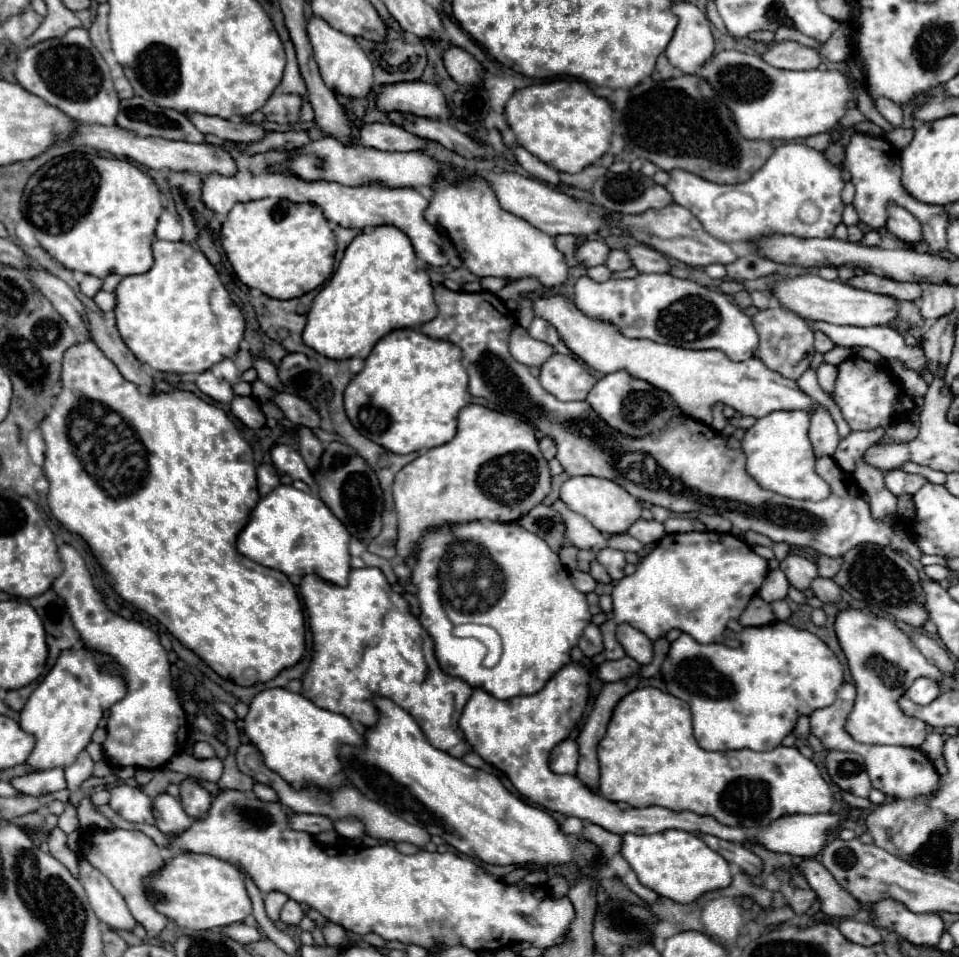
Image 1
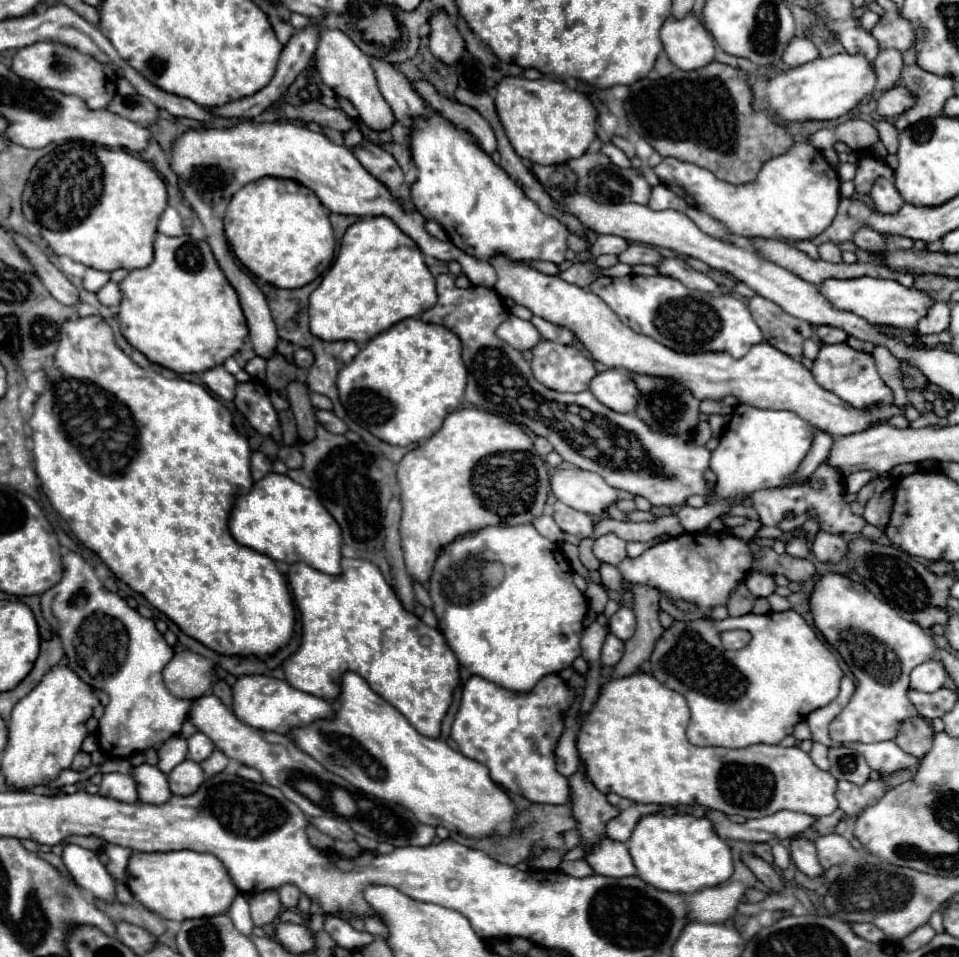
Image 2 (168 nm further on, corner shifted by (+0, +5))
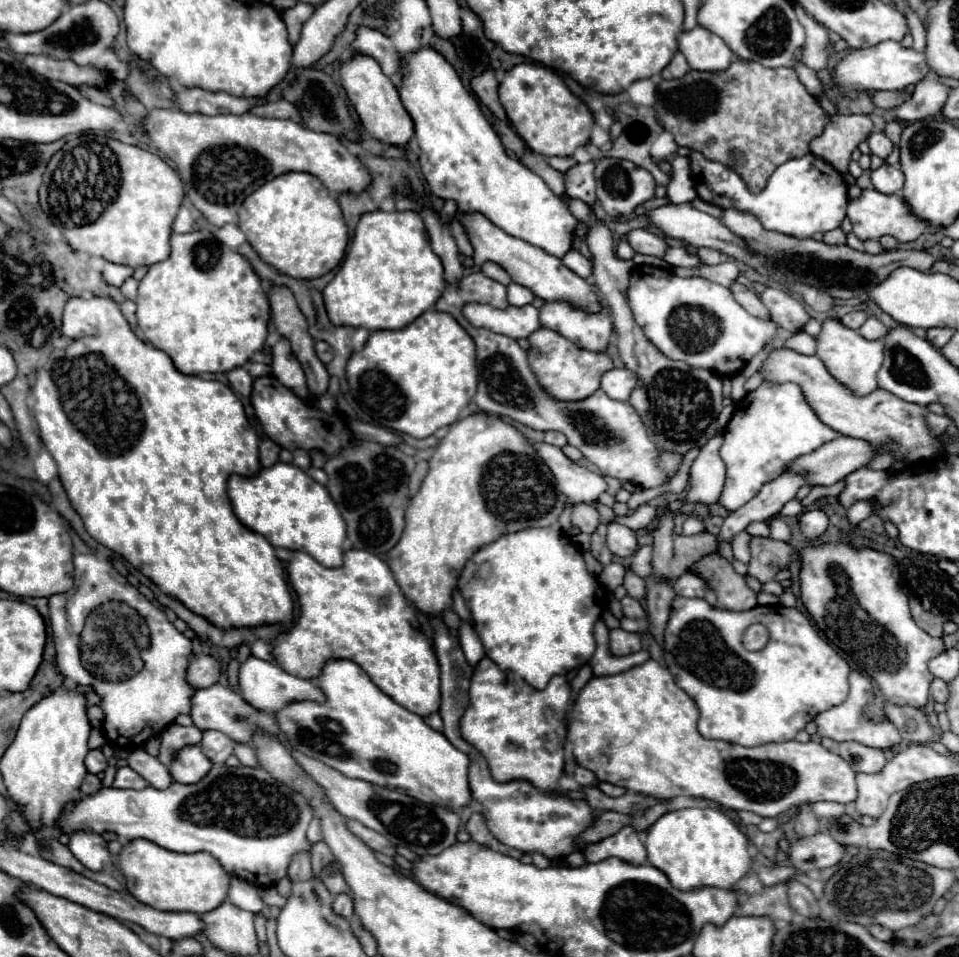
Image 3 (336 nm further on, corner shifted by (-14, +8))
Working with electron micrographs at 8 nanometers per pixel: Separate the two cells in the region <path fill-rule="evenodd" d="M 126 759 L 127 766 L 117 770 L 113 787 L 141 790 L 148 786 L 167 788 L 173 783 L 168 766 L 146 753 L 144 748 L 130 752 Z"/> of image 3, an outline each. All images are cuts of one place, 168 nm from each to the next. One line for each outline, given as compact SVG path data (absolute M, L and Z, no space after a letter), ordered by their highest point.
M144 748L130 752L126 759L127 766L139 773L147 781L148 786L167 788L173 783L168 766L158 761L157 757L152 757L152 755L146 753Z
M126 766L117 770L112 786L117 789L141 790L144 787L148 787L148 783L139 773L133 771L131 767Z

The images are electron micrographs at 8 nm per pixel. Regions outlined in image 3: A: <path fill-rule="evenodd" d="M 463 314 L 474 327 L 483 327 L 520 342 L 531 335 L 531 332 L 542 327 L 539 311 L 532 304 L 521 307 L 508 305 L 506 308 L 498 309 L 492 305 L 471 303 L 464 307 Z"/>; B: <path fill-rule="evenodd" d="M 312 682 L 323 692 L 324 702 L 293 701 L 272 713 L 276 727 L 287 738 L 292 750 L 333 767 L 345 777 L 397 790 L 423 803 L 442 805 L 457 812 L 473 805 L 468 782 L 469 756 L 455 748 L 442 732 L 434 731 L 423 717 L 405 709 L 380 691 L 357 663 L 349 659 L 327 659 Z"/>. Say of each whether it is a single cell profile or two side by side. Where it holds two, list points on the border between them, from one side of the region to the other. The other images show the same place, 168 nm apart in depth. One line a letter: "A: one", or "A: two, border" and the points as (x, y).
A: one
B: one

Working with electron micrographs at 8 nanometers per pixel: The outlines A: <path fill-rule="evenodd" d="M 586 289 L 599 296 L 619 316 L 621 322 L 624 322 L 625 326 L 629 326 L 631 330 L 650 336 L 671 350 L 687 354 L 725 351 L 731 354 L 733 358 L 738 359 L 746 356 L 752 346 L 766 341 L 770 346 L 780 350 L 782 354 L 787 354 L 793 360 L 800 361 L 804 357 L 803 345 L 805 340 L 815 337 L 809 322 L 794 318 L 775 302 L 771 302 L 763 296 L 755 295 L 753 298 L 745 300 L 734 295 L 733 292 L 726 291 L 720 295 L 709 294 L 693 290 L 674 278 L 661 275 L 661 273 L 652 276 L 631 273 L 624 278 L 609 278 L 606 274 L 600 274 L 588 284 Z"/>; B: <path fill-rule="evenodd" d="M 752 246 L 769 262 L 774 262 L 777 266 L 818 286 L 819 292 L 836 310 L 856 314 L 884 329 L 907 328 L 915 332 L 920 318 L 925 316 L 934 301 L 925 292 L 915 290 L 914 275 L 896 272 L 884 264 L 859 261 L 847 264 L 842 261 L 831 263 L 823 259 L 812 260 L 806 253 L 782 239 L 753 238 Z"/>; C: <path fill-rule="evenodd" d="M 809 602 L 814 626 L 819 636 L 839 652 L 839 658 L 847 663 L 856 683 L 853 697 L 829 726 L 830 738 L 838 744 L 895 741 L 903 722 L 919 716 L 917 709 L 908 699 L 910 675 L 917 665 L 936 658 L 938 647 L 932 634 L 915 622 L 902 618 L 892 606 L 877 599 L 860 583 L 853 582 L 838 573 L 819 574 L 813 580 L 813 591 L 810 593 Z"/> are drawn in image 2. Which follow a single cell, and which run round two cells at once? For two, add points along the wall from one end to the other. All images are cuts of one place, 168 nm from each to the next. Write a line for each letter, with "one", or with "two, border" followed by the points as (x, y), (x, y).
A: two, border (747, 300), (748, 310), (762, 333), (764, 340)
B: two, border (818, 287), (828, 277), (851, 278), (863, 275), (888, 278), (907, 287), (913, 287)
C: one

